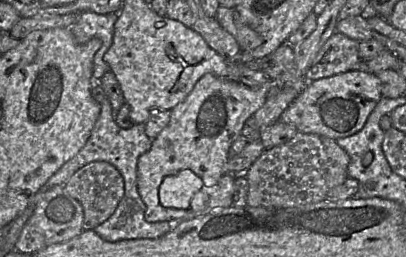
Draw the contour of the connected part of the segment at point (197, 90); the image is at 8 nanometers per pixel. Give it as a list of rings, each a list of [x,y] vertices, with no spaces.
[[[205,74],[189,95],[170,110],[168,125],[152,141],[151,148],[139,157],[137,163],[137,187],[146,205],[146,221],[178,222],[172,216],[182,214],[162,206],[159,201],[159,187],[165,177],[188,169],[199,176],[206,187],[217,184],[226,173],[232,143],[241,136],[245,121],[265,104],[272,94],[273,85],[275,83],[269,80],[262,86],[251,88],[238,80]]]

